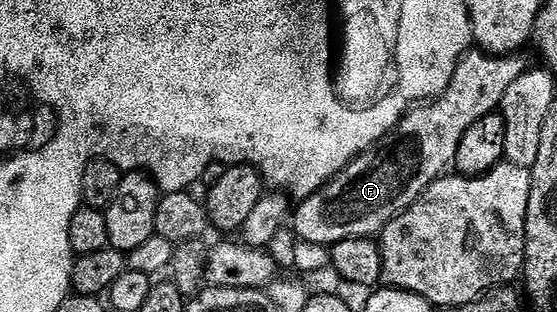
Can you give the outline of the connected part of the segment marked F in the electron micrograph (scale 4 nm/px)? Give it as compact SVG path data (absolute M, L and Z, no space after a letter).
M478 48L464 54L444 94L440 94L430 104L419 104L408 110L387 137L369 147L365 153L357 155L340 174L326 182L316 194L302 199L294 207L295 238L300 242L312 242L330 248L341 240L382 235L383 229L398 214L410 208L435 183L435 179L446 171L443 170L446 166L450 167L454 163L461 136L465 136L465 132L469 132L469 128L473 128L477 120L481 120L487 114L496 113L502 107L503 98L509 92L509 84L513 84L517 76L529 69L529 62L519 57L523 56L518 53L492 56Z

